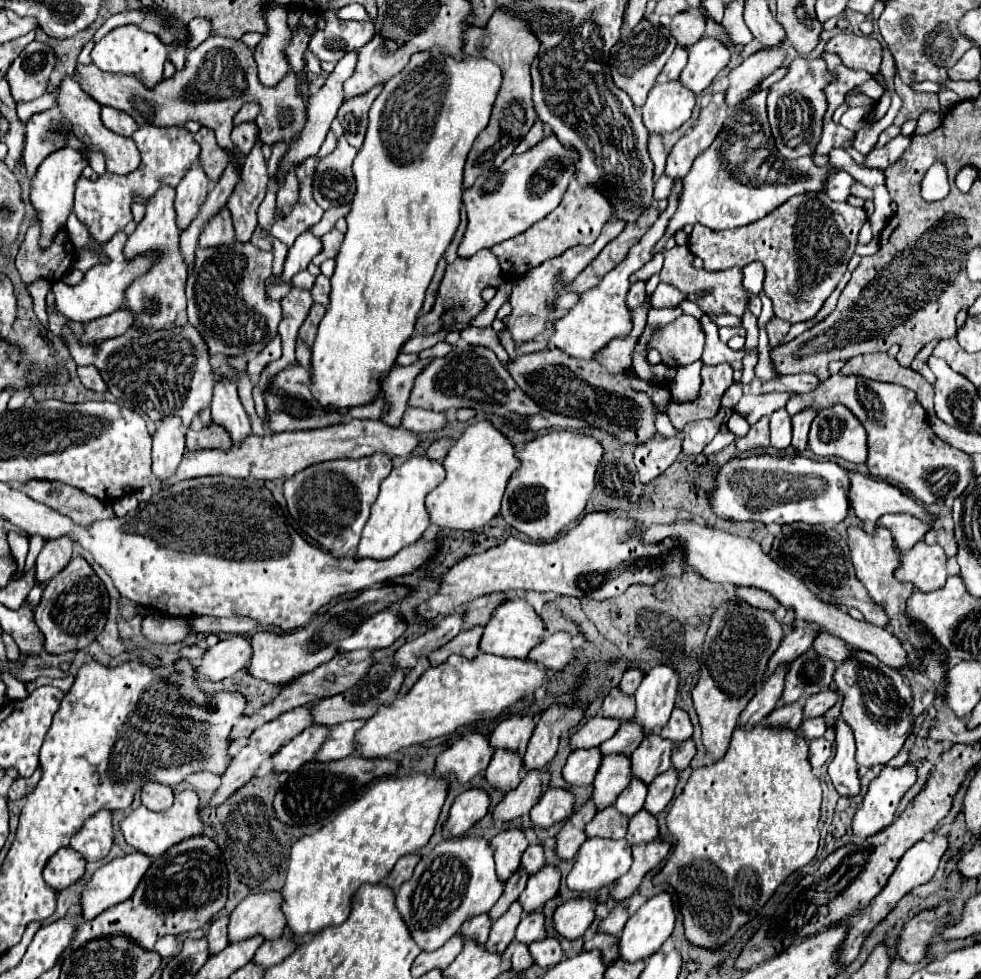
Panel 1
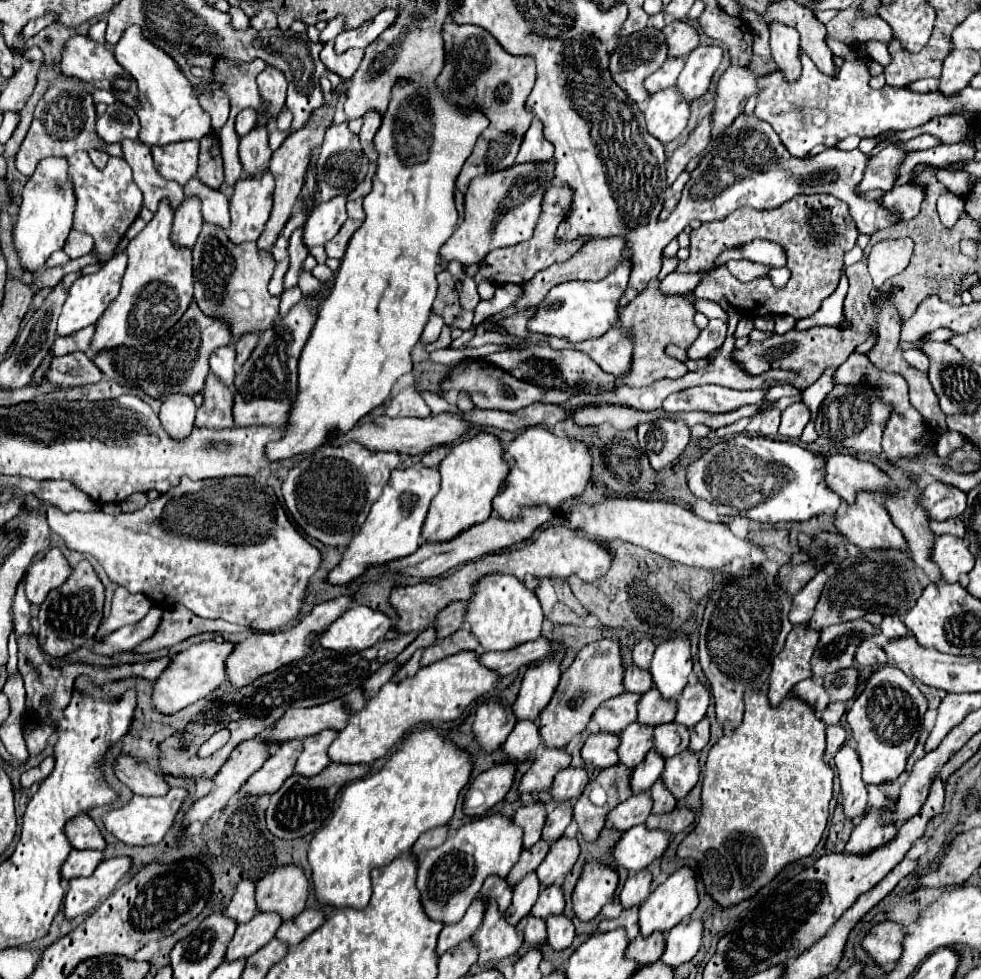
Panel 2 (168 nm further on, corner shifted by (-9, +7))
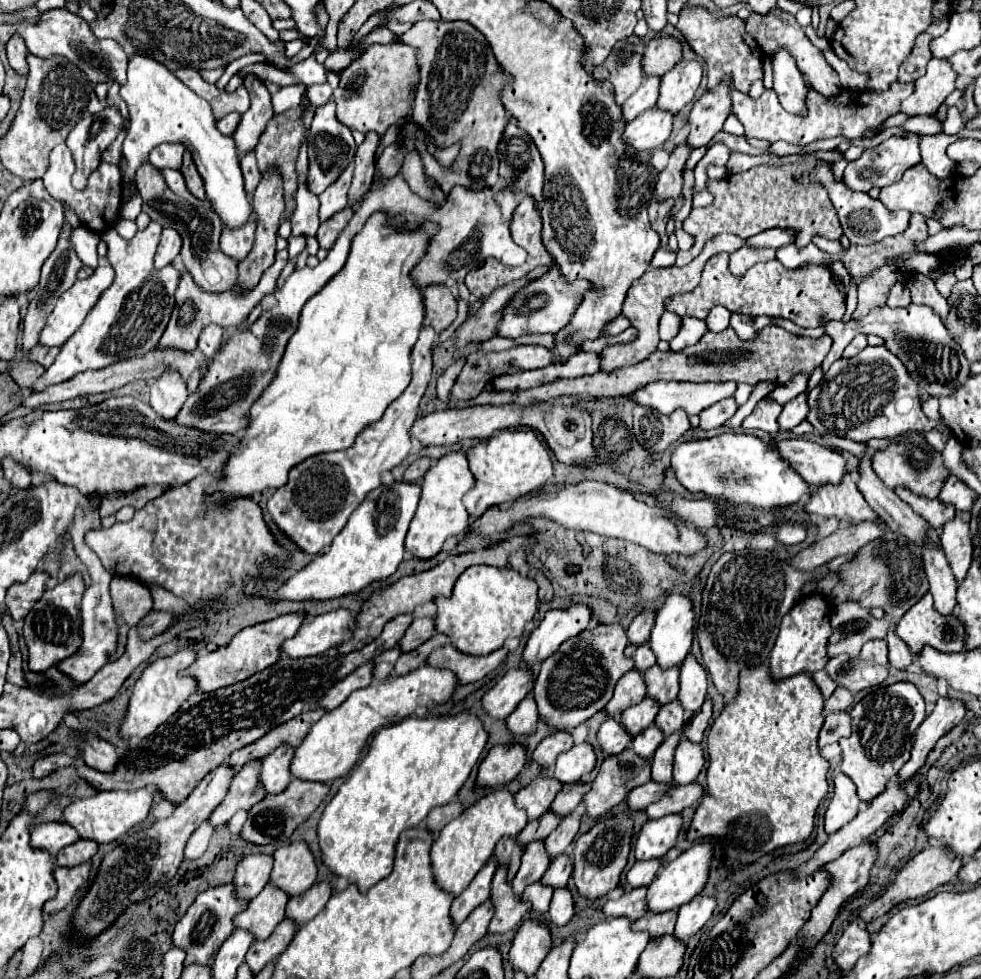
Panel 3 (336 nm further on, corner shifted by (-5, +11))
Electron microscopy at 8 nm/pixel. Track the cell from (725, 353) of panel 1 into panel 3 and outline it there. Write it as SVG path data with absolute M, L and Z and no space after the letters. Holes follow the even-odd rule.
M683 316L679 334L669 342L669 344L671 344L671 350L683 350L683 348L687 348L687 346L693 346L693 344L697 344L707 332L709 332L709 328L707 328L705 320Z

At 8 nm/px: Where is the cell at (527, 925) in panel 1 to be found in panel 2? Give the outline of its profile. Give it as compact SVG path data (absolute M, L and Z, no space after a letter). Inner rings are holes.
M559 884L555 886L547 886L541 890L531 914L539 916L539 918L547 918L551 914L561 914L565 908L565 896Z

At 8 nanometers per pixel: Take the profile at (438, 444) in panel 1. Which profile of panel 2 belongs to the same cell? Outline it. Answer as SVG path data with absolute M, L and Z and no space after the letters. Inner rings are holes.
M439 446L439 448L429 450L429 452L421 458L421 464L427 466L427 468L437 468L437 466L441 464L441 460L447 456L447 450L449 450L449 448L445 448L445 446Z

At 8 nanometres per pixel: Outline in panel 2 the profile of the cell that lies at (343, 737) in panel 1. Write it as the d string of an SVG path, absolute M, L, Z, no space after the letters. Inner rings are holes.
M323 730L321 734L315 734L311 738L303 738L303 752L295 762L295 774L299 776L315 776L319 774L327 764L327 746L333 742L333 738L337 736L335 730Z

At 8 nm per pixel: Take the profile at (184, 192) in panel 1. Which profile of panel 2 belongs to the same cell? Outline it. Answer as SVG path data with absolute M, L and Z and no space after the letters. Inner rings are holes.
M185 198L183 204L177 208L171 228L171 240L177 248L193 248L203 224L199 208L201 208L199 198Z

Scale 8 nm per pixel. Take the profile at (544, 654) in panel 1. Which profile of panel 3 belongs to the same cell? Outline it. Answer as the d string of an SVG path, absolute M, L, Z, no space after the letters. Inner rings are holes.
M447 644L447 646L431 652L431 658L427 662L431 666L453 670L459 676L459 684L469 684L469 682L477 682L483 676L487 676L489 672L493 672L499 664L505 662L507 654L509 654L507 648L499 648L487 656L471 656L471 654L457 650L455 646Z

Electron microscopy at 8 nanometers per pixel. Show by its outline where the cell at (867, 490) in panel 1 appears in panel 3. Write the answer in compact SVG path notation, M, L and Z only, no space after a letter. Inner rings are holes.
M795 438L795 440L777 442L777 448L779 454L787 458L791 468L803 474L803 478L809 482L813 490L827 484L837 486L847 474L847 460L839 452L823 444Z

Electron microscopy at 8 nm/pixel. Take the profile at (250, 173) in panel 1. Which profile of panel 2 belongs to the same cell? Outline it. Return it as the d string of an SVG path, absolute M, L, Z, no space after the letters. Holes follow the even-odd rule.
M265 172L261 178L247 178L235 184L231 196L231 226L227 236L231 242L255 242L265 222L271 214L271 196L275 180L271 172Z

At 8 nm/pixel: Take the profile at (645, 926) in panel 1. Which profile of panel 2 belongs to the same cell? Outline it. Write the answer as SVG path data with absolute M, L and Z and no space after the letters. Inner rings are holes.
M683 866L679 868L675 874L671 874L665 882L661 882L651 894L649 898L641 904L639 908L639 928L643 936L649 936L655 930L663 930L669 932L673 926L677 926L681 920L689 918L691 912L697 908L699 904L699 892L697 892L697 878L691 866Z

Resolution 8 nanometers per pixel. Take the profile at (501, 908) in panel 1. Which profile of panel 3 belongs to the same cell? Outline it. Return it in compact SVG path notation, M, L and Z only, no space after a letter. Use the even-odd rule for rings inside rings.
M549 812L547 816L543 816L539 822L529 822L519 834L517 834L517 844L521 848L525 848L531 842L537 840L545 840L559 824L559 816L555 816L553 812Z

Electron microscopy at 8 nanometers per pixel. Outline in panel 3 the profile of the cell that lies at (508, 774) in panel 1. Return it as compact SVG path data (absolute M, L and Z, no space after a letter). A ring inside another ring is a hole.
M531 696L525 698L525 700L521 700L519 706L515 708L515 712L505 722L507 722L507 730L513 736L529 736L529 734L535 734L537 722L539 722L535 700Z

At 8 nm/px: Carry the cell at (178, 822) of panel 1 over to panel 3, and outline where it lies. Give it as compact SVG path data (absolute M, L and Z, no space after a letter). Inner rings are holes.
M147 788L135 790L135 792L123 792L123 790L111 790L111 792L99 792L91 798L75 800L65 808L63 822L71 824L75 830L79 830L81 838L91 838L99 844L115 842L119 836L127 834L137 824L143 824L149 816L153 804L153 794Z

